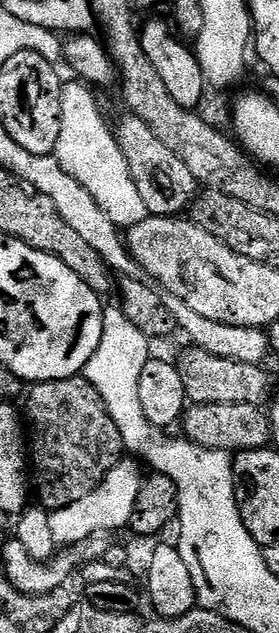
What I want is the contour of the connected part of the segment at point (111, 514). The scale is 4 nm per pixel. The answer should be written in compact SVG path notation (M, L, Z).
M124 458L106 474L104 481L94 490L94 494L73 502L62 510L51 513L50 531L53 532L57 545L71 546L88 540L91 536L113 534L119 528L127 529L132 522L134 502L138 502L138 490L142 479L141 465L135 459Z

